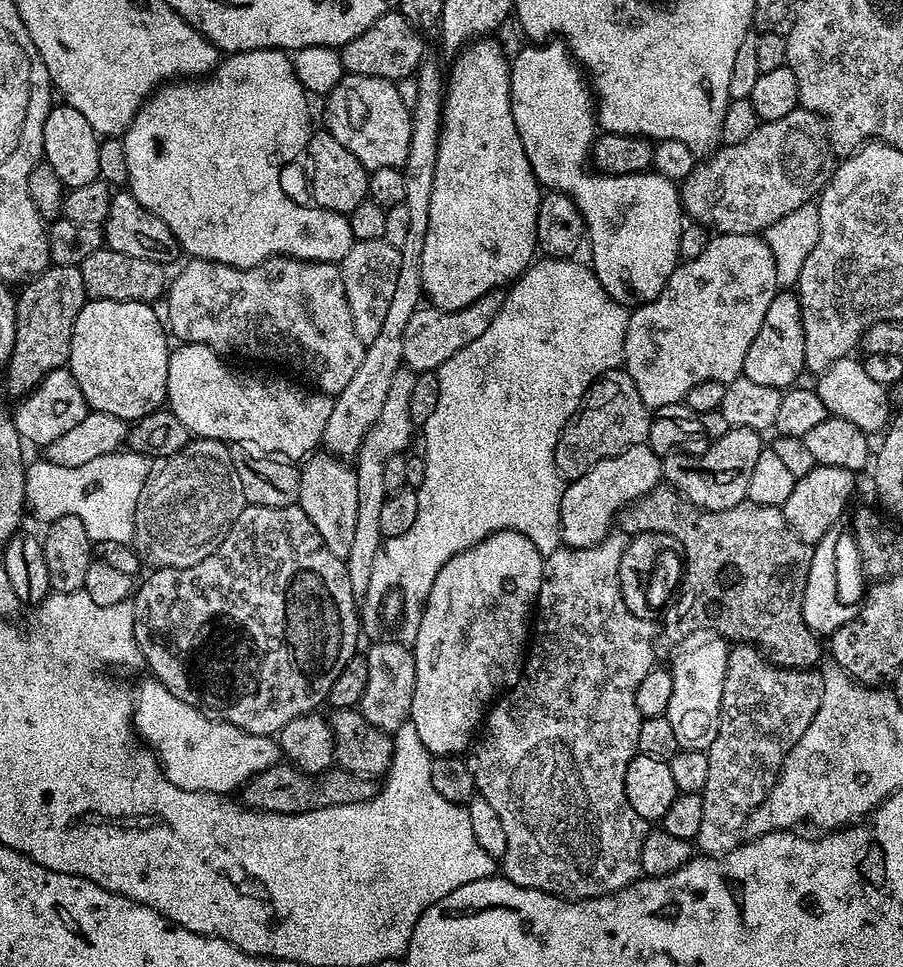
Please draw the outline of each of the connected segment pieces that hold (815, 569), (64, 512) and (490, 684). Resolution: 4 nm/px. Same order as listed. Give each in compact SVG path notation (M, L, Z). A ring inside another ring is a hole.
M839 531L827 532L821 540L812 548L810 558L810 574L806 574L806 590L802 598L802 618L806 626L821 638L831 637L832 633L838 631L850 618L856 616L857 605L848 604L852 596L844 587L852 580L852 575L858 572L857 565L848 561L844 551L853 547L854 541L851 535L839 536Z
M131 450L111 452L83 466L54 466L54 462L37 458L26 467L27 511L43 522L63 516L82 518L86 534L95 541L115 541L131 545L134 538L134 514L138 494L148 477L149 457Z
M507 528L490 534L482 542L462 550L462 554L454 554L454 558L450 558L450 562L446 562L446 566L438 570L438 578L434 578L434 586L430 586L430 594L424 603L424 613L422 622L418 626L418 634L411 645L412 657L416 663L416 677L414 678L414 702L412 703L410 728L411 731L418 734L418 738L422 740L422 746L426 746L426 750L432 753L433 757L460 756L463 748L468 743L468 747L473 743L474 733L481 727L493 701L520 681L520 674L524 671L526 645L530 640L530 617L533 615L534 605L542 586L545 559L546 557L538 550L538 546L534 546L534 542L526 538L526 534L518 534L513 528Z

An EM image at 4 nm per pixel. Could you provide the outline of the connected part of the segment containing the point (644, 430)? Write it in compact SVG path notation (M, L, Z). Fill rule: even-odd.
M620 368L610 369L588 387L588 393L582 398L578 410L568 419L566 426L562 426L558 446L554 450L556 468L565 481L577 480L598 462L622 454L622 450L630 450L630 446L645 443L648 440L652 418L653 413L646 406L646 402L642 402L642 394L638 394L638 386L634 386L634 378L630 378L630 374Z

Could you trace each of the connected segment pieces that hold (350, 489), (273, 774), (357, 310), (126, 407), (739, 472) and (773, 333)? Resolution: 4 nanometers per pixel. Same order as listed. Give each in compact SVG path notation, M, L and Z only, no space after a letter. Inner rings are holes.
M318 452L310 456L301 467L299 480L300 509L322 534L328 552L346 558L350 554L350 542L354 542L354 525L358 514L358 484L355 469L335 455Z
M278 762L262 770L257 776L251 776L244 787L239 789L238 796L244 807L255 808L257 812L302 814L310 810L322 810L326 806L361 804L375 796L377 791L375 779L358 776L337 766L331 766L320 773L308 773L293 763Z
M357 240L350 254L339 261L342 286L346 286L346 298L350 306L350 318L354 322L354 334L366 346L378 338L386 310L390 310L390 300L394 298L394 286L398 283L400 249L390 246L384 240Z
M88 300L82 306L74 322L66 367L74 374L78 390L82 390L91 411L114 414L114 418L122 418L129 422L139 422L146 414L159 412L165 407L168 398L170 336L161 317L160 320L156 317L156 310L153 305L142 302L113 300Z
M729 427L724 431L728 432L722 433L701 456L687 456L684 450L676 450L673 456L663 457L663 479L688 503L703 508L705 512L730 510L730 506L748 500L750 473L758 462L758 454L766 448L765 442L760 441L761 433L752 428Z
M777 291L774 302L766 309L766 318L762 318L762 327L754 342L750 342L750 350L746 350L744 376L750 382L758 382L758 386L770 386L787 390L797 383L800 375L805 375L804 358L806 356L806 342L802 330L802 314L800 301L795 291Z

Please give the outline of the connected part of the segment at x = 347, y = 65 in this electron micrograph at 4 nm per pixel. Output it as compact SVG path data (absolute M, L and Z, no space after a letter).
M393 10L382 14L378 22L362 30L358 38L339 49L340 61L349 76L373 76L389 82L401 82L408 75L409 79L425 59L424 40L420 36L423 35L399 10Z

